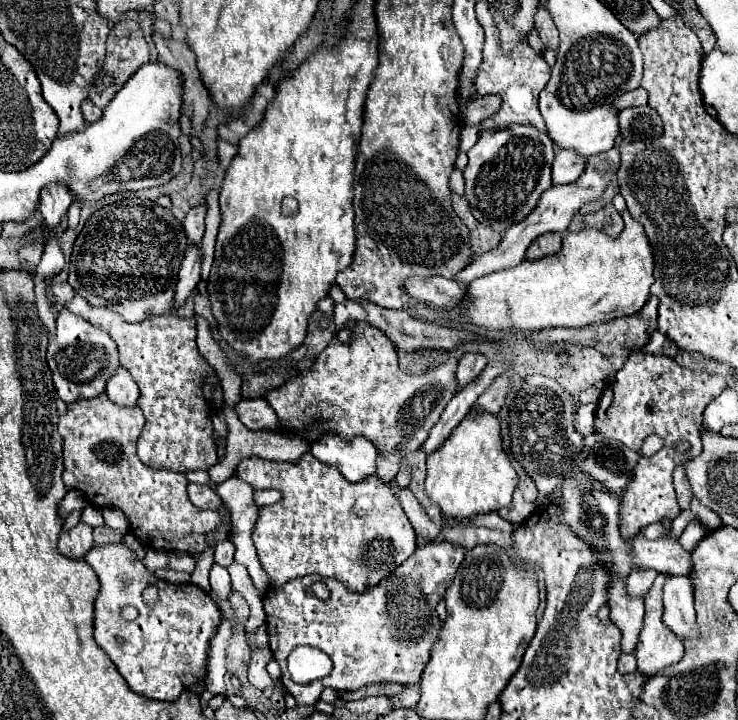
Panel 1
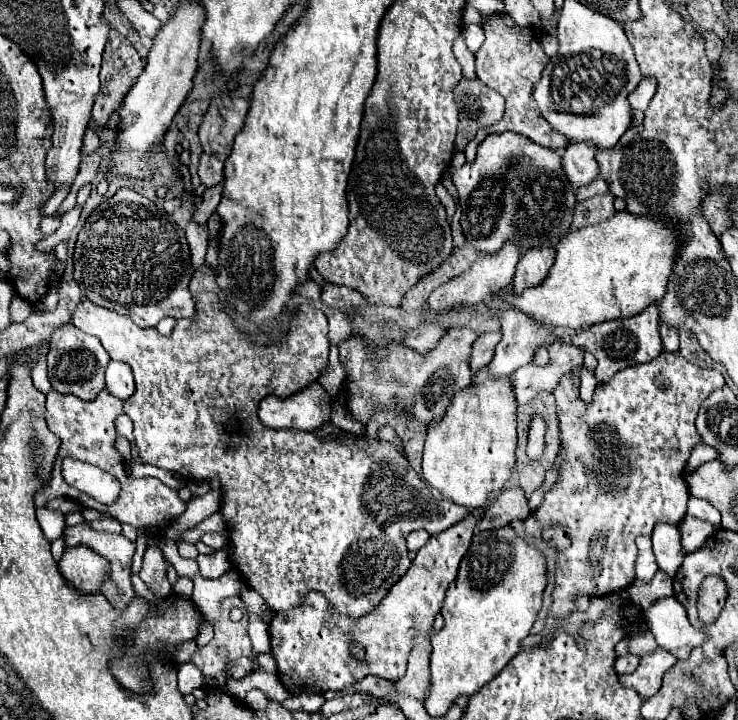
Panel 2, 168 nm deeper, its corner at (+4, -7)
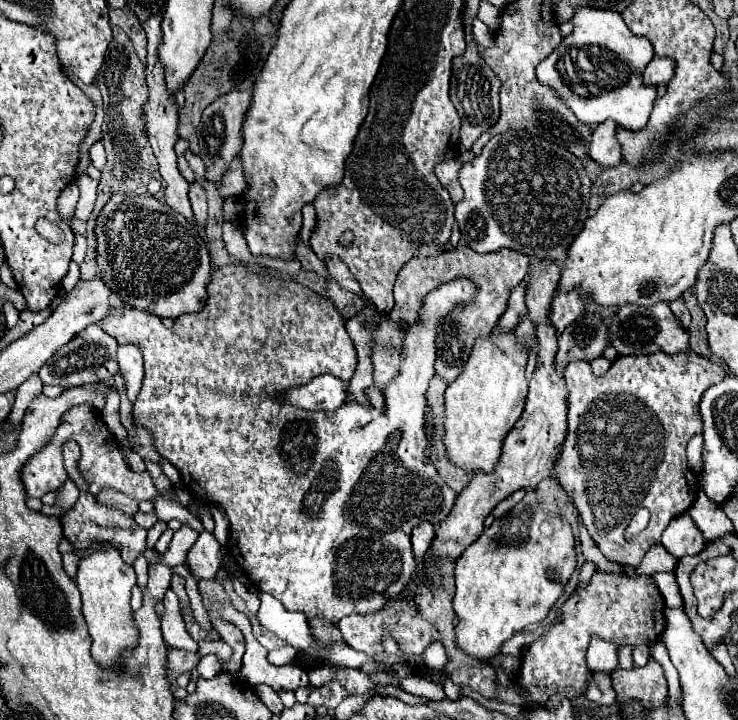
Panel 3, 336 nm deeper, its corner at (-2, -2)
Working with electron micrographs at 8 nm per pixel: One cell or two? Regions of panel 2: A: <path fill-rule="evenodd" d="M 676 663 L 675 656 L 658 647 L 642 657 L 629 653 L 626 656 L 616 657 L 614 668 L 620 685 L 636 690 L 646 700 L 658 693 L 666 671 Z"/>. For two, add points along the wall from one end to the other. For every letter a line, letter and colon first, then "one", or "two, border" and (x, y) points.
A: two, border (640, 657), (633, 671), (617, 675)

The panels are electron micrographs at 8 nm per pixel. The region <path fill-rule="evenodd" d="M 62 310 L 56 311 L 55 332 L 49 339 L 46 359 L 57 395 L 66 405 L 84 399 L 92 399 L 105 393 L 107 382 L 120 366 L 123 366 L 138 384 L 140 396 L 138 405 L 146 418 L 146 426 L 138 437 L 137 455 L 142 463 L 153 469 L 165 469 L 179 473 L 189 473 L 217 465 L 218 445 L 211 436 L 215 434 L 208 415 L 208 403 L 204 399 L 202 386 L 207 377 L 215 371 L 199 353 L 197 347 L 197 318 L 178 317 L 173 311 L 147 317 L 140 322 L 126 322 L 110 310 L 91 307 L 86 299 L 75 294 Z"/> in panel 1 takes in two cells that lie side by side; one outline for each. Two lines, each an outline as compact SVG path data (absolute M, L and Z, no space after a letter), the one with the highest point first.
M75 294L65 305L69 311L84 317L107 331L118 346L119 360L138 384L138 405L146 418L146 426L138 437L137 455L142 463L153 469L189 473L217 465L218 445L211 436L215 434L208 415L208 403L202 386L215 371L199 353L197 347L197 318L178 317L173 311L147 317L140 322L126 322L110 310L91 307L86 299Z
M68 308L56 311L55 332L49 339L46 359L57 395L66 405L105 393L107 382L121 366L114 338Z

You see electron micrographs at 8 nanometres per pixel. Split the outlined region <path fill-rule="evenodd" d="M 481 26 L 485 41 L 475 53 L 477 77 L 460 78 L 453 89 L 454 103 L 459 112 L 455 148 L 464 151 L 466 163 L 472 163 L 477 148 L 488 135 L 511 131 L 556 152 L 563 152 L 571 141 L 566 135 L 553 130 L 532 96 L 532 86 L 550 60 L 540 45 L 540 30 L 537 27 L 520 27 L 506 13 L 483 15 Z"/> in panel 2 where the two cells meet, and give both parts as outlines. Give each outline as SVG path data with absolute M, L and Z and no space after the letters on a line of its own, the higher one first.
M506 13L483 15L481 26L485 33L485 41L475 53L476 75L485 86L498 91L505 98L505 111L498 122L489 128L479 129L472 141L466 145L466 149L463 150L466 163L474 161L477 148L488 135L506 131L522 134L542 146L559 153L563 152L571 141L566 135L553 130L552 125L540 113L538 105L535 105L532 96L532 86L538 81L550 60L540 45L540 30L537 27L520 27Z
M460 78L453 89L458 108L458 135L455 148L463 151L481 128L489 128L504 115L505 98L485 86L480 78Z

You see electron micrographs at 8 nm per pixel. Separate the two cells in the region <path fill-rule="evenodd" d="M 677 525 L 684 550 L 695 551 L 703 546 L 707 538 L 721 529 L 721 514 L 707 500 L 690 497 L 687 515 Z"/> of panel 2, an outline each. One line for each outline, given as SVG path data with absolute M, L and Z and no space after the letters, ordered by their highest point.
M690 497L687 503L687 515L693 515L695 518L706 520L706 522L713 523L713 525L721 525L720 512L701 498Z
M693 515L684 516L677 525L681 533L682 547L687 552L700 549L707 538L721 529L721 525L713 525L706 520L695 518Z

